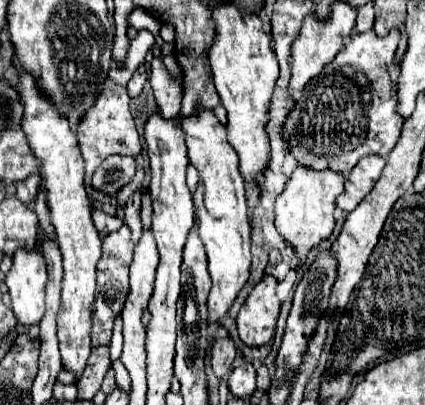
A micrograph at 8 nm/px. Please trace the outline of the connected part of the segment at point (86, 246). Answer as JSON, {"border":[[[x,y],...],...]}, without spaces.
{"border":[[[20,73],[18,93],[24,105],[22,129],[28,137],[32,153],[42,161],[42,191],[46,191],[46,203],[50,203],[50,219],[54,219],[56,239],[64,257],[64,279],[62,279],[62,301],[58,311],[58,341],[62,367],[74,373],[76,383],[82,377],[86,361],[92,351],[90,331],[92,331],[92,307],[96,293],[96,263],[100,259],[100,237],[90,217],[92,201],[84,189],[84,163],[78,151],[78,143],[74,139],[74,131],[70,131],[68,121],[54,111],[54,105],[46,101],[46,97],[36,91],[36,83],[32,75]]]}

